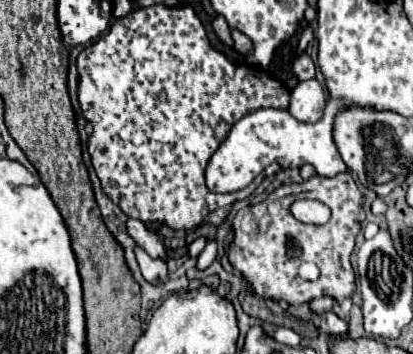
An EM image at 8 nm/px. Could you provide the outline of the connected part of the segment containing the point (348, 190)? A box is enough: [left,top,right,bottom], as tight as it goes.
[229,172,365,306]

